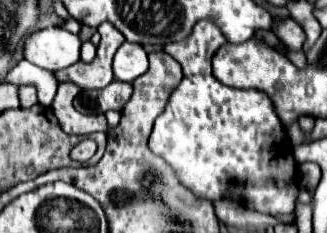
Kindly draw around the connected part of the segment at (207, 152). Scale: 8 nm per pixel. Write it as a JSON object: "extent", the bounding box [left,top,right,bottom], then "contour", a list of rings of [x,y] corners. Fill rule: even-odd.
{"extent":[149,20,301,216],"contour":[[[201,20],[187,38],[163,48],[181,64],[183,80],[171,94],[165,112],[155,120],[149,148],[167,160],[179,180],[199,198],[215,202],[229,190],[231,180],[245,180],[241,188],[245,206],[271,216],[293,214],[295,196],[301,192],[297,164],[271,100],[259,90],[229,88],[211,74],[211,56],[225,42],[213,22]]]}

